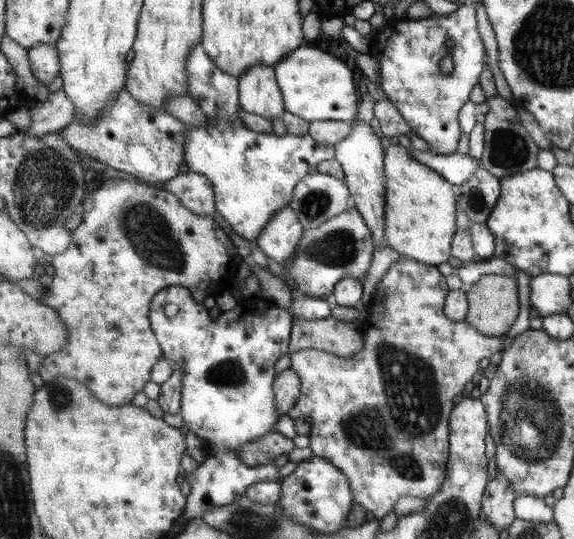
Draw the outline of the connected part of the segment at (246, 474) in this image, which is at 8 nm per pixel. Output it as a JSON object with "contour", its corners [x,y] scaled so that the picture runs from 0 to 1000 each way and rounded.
{"contour":[[[310,529],[279,538],[261,560],[261,609],[279,636],[282,662],[291,664],[301,683],[315,677],[310,766],[329,801],[338,801],[348,813],[355,837],[355,853],[345,859],[341,872],[324,885],[331,902],[324,922],[326,965],[350,959],[364,942],[408,931],[411,922],[425,918],[427,909],[448,894],[484,894],[486,872],[476,857],[429,865],[411,846],[408,833],[479,798],[484,757],[481,738],[474,738],[474,705],[477,705],[474,679],[493,659],[491,653],[502,647],[509,588],[500,575],[481,571],[474,564],[470,571],[463,571],[463,583],[460,571],[453,571],[453,586],[446,586],[441,581],[437,553],[429,549],[420,562],[416,575],[404,571],[394,579],[368,581],[361,571],[341,562],[324,534]]]}

